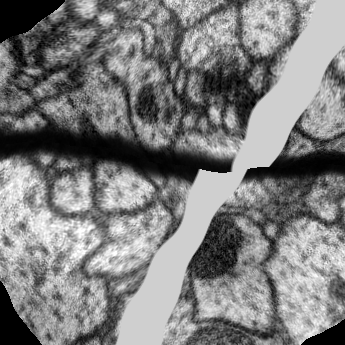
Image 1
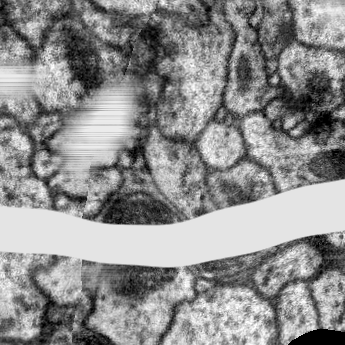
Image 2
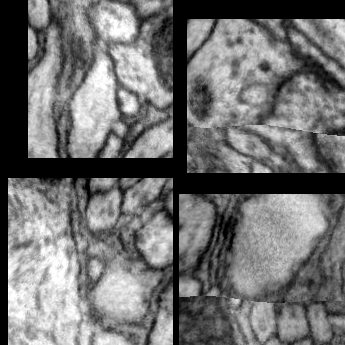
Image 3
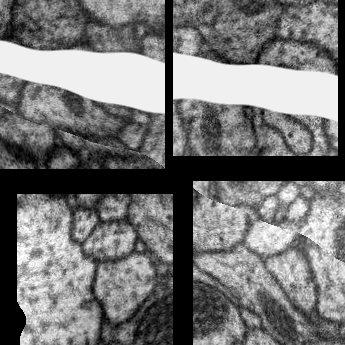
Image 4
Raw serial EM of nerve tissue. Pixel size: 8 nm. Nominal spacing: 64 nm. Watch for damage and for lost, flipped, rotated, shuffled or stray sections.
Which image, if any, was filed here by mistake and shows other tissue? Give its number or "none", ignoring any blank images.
3

